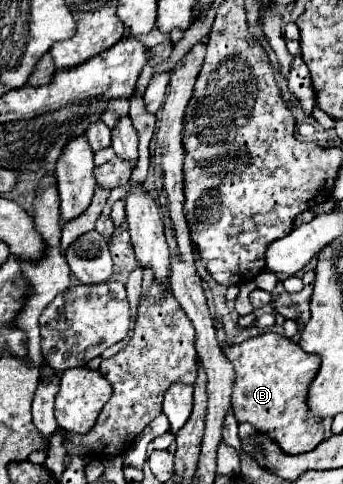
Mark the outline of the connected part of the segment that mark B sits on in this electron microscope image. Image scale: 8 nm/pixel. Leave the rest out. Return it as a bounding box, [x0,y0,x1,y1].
[225,332,325,454]

